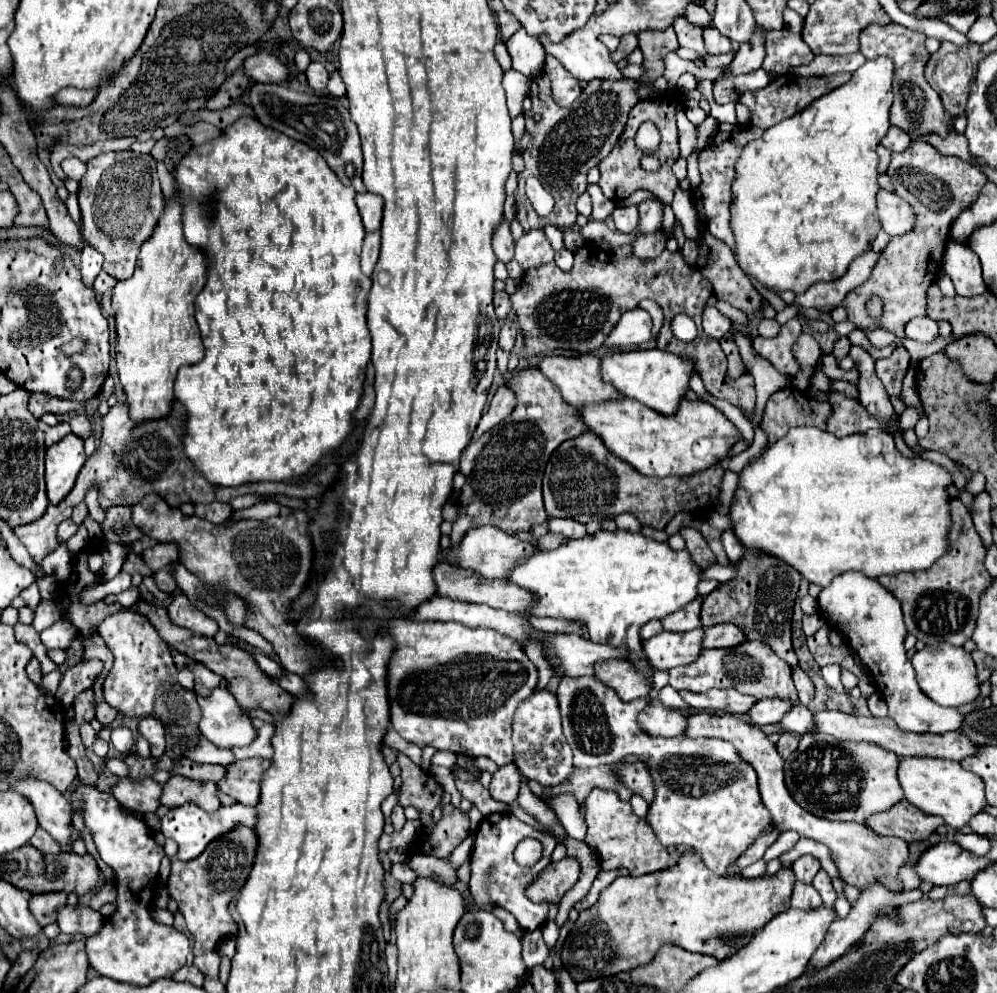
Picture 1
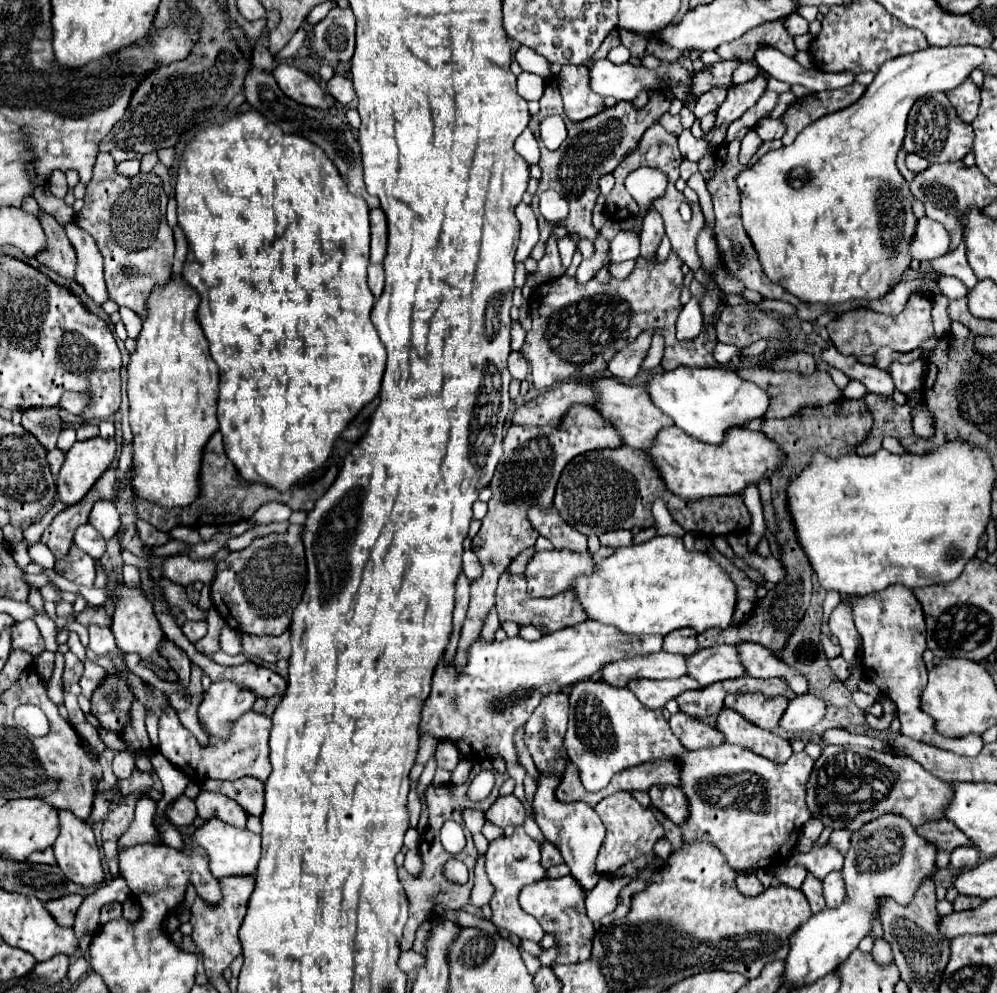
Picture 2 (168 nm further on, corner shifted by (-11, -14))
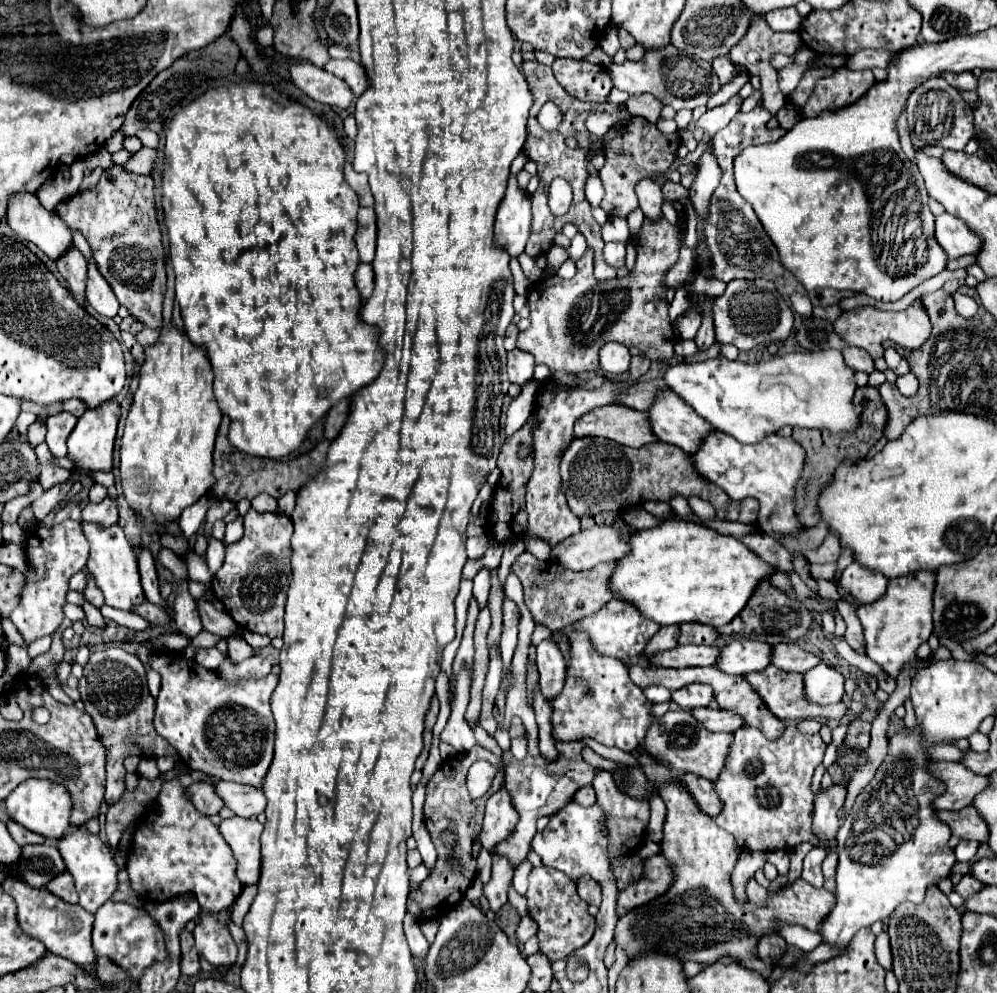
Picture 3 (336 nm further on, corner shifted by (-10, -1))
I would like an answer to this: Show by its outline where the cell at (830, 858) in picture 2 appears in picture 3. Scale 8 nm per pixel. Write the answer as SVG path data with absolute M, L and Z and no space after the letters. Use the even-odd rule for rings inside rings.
M832 785L830 789L820 789L820 793L816 795L814 801L814 827L812 833L820 839L820 841L834 841L836 839L836 831L840 827L840 819L838 819L838 809L844 803L844 795L846 789L842 785Z

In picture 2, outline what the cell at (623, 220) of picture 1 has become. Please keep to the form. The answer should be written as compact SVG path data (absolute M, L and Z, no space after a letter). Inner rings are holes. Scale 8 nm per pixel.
M621 230L611 240L611 252L609 252L611 262L635 260L637 256L639 256L639 236L631 230Z

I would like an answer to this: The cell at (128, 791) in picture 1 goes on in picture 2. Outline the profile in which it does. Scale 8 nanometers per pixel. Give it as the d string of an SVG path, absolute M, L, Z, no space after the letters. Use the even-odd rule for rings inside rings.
M185 794L179 796L177 800L173 800L173 804L167 808L167 818L171 824L175 826L191 826L193 820L197 818L195 812L195 802L191 798L187 798Z

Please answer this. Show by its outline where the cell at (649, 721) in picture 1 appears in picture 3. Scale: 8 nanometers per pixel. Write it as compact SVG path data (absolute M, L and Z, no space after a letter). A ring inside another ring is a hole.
M698 707L690 711L692 717L702 723L708 731L716 733L716 731L726 731L732 733L738 727L744 727L742 717L732 713L732 711L722 711L722 709L710 709L710 707Z

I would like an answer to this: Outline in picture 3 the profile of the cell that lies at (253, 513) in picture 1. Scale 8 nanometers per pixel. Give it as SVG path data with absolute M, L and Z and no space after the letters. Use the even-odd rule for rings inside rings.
M196 599L196 605L198 605L198 613L200 613L200 619L202 619L202 627L222 639L230 637L236 633L236 629L240 629L232 619L230 615L226 613L220 613L214 603L210 599Z

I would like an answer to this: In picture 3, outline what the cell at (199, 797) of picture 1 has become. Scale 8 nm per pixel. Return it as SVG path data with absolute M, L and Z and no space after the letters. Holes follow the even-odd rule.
M218 781L216 795L238 817L256 817L266 807L266 797L264 797L262 789L234 783L234 781Z

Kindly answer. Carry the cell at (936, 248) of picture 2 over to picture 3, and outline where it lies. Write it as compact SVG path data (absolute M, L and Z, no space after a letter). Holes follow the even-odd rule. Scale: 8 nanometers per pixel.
M942 213L936 217L934 235L938 245L950 259L978 253L978 237L974 237L972 231L968 231L968 227L950 213Z

